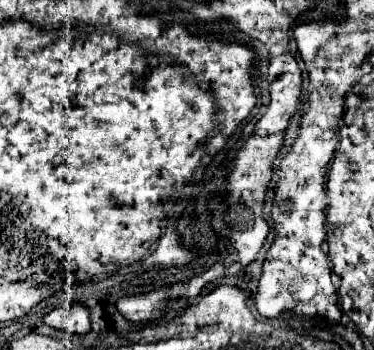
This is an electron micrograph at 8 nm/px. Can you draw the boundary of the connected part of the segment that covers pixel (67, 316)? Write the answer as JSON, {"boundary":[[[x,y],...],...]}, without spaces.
{"boundary":[[[73,304],[63,310],[49,312],[43,322],[55,330],[63,330],[65,334],[87,334],[91,330],[89,310],[81,304]]]}

